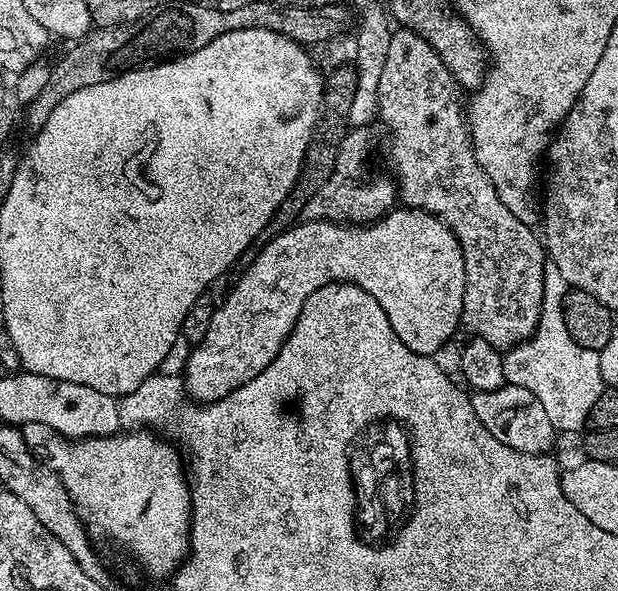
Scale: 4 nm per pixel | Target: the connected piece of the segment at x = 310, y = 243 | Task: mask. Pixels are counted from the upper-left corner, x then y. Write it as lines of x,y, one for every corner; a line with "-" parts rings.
395,207
385,217
379,217
377,221
367,224
365,227
336,221
320,221
317,219
306,219
303,222
303,225
294,225
291,229
286,229
283,233
276,234
255,255
254,262
243,271
242,278
231,287
230,294
223,301
220,301
220,304
215,308
212,321
208,323
207,337
199,345
193,346
189,350
191,353
190,358
186,361
184,384
187,394
195,402
209,403
211,401
219,401
220,399
224,399
224,395
236,391
244,383
256,379
256,375
260,375
260,371
264,371
264,367
268,367
268,363
272,363
272,359
276,359
280,347
290,337
292,327
296,327
296,319
300,319
300,307
304,307
304,299
308,299
308,295
312,295
312,291
320,291
320,287
324,287
325,285
352,283
356,287
368,291
368,295
372,295
376,299
376,303
380,303
380,307
384,307
384,311
388,315
388,323
392,323
392,331
396,331
400,343
404,343
404,347
408,347
408,351
412,351
421,357
434,357
438,355
438,352
453,339
454,332
460,329
462,325
462,308
464,307
464,287
466,286
464,255
462,254
462,248
456,239
456,235
441,219
432,216
431,213
425,213
422,209

